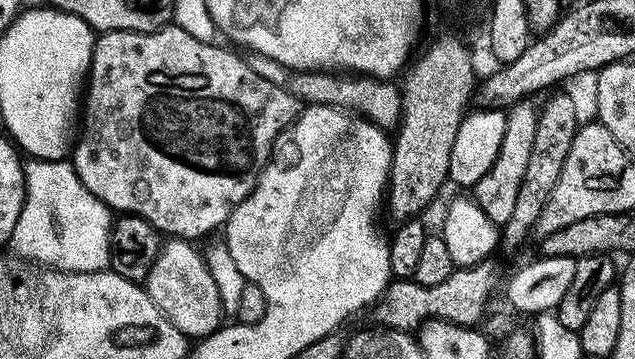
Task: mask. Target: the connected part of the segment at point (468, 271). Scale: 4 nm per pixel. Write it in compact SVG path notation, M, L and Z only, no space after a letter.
M493 259L482 260L471 268L455 267L454 272L440 286L420 286L414 279L391 279L378 303L373 305L373 323L383 328L395 328L400 332L413 333L426 320L447 320L453 324L477 325L485 317L486 303L498 284L498 272Z

